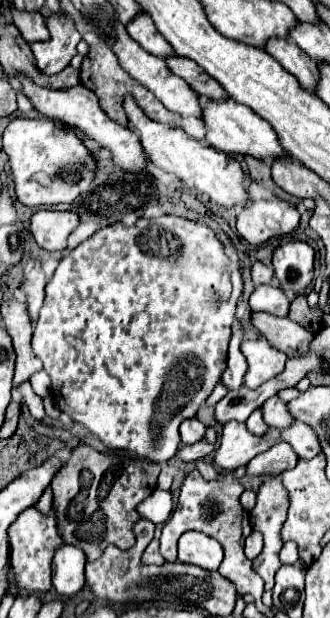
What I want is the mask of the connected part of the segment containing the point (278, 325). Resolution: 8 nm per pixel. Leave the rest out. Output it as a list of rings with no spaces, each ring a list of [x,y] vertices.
[[[252,313],[250,321],[260,331],[260,335],[264,339],[268,339],[268,343],[272,343],[272,347],[286,353],[288,357],[298,355],[298,349],[300,349],[300,353],[306,351],[310,341],[314,339],[314,333],[310,333],[308,329],[290,321],[288,317],[274,317],[268,313]]]

